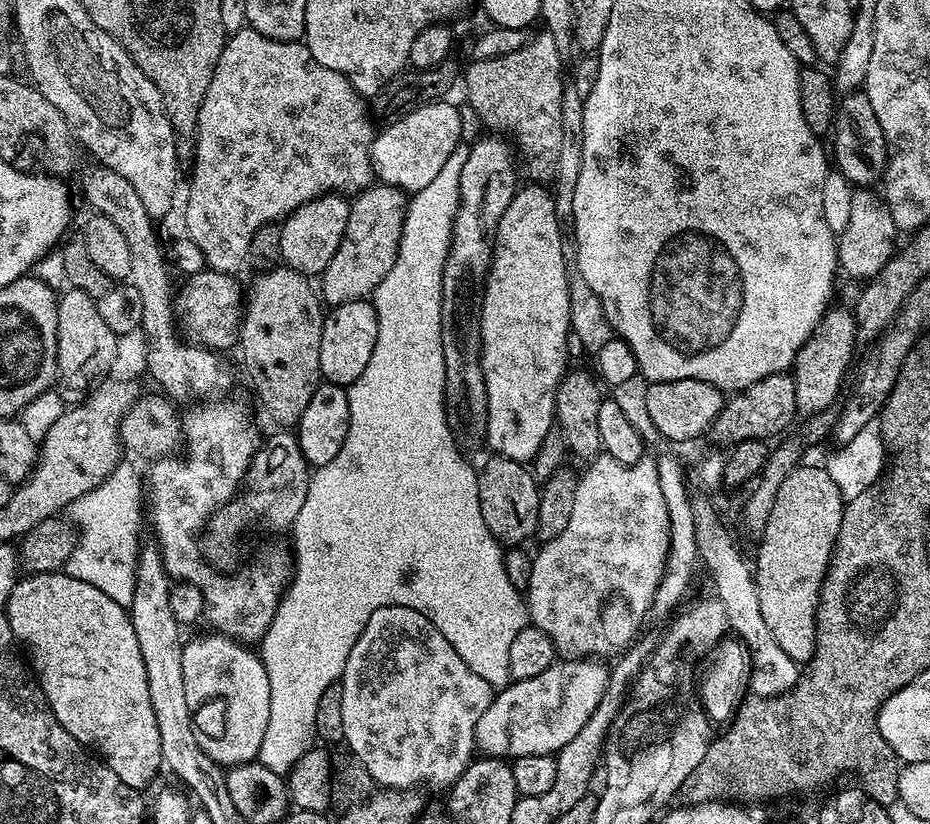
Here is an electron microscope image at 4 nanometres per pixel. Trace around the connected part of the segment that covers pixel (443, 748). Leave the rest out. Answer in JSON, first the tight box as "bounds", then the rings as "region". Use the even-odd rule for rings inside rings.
{"bounds":[339,606,494,789],"region":[[[382,606],[382,610],[374,610],[370,614],[370,622],[366,622],[366,630],[358,634],[358,642],[354,642],[354,650],[350,650],[350,658],[346,658],[346,670],[339,679],[342,686],[342,730],[344,731],[343,743],[348,744],[348,748],[353,752],[355,763],[381,789],[419,789],[419,784],[429,784],[432,788],[447,789],[455,780],[467,770],[468,765],[474,759],[474,753],[477,751],[475,727],[478,726],[478,720],[485,714],[487,707],[490,706],[494,697],[492,685],[486,682],[486,678],[478,678],[462,658],[458,658],[458,650],[446,642],[446,638],[418,610],[407,608],[406,606]]]}

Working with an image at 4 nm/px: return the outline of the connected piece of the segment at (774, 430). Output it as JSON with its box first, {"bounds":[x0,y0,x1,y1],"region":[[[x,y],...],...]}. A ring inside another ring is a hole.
{"bounds":[710,372,797,446],"region":[[[779,372],[778,374],[770,374],[761,381],[754,382],[748,388],[742,389],[741,392],[729,395],[725,399],[722,410],[718,414],[718,418],[712,423],[710,436],[713,436],[720,444],[728,444],[727,446],[735,446],[746,442],[747,440],[763,440],[771,441],[771,436],[776,436],[779,432],[784,432],[792,424],[792,419],[797,419],[796,411],[796,380],[788,372]]]}

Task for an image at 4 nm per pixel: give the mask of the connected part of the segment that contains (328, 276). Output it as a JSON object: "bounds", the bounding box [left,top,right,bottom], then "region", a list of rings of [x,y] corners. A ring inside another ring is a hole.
{"bounds":[318,182,405,306],"region":[[[379,182],[365,188],[363,192],[359,193],[349,203],[346,234],[342,234],[342,242],[338,246],[338,254],[334,254],[334,258],[330,258],[330,266],[326,266],[326,270],[321,272],[318,277],[318,283],[320,283],[320,288],[318,284],[318,292],[325,305],[335,306],[344,304],[347,300],[363,300],[371,297],[372,291],[379,286],[382,278],[386,278],[386,274],[390,274],[390,270],[396,261],[398,246],[402,238],[405,207],[405,193],[390,184]]]}

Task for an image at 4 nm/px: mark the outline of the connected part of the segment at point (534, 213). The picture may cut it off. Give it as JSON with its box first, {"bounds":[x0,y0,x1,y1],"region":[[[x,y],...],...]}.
{"bounds":[480,182,571,462],"region":[[[528,182],[523,186],[517,187],[514,198],[510,202],[510,206],[506,206],[506,214],[502,214],[502,222],[498,222],[498,230],[496,231],[496,248],[492,252],[492,269],[488,271],[488,279],[484,281],[482,285],[482,299],[480,301],[480,333],[482,334],[482,346],[480,348],[480,365],[482,366],[482,374],[484,375],[484,381],[486,382],[486,394],[488,395],[488,435],[486,437],[487,447],[492,447],[491,451],[497,456],[505,456],[511,460],[518,460],[521,462],[531,462],[535,460],[538,450],[542,446],[544,440],[549,439],[551,430],[554,428],[554,421],[556,418],[556,392],[560,388],[560,383],[564,380],[564,373],[569,371],[570,364],[568,364],[568,340],[570,342],[571,328],[571,312],[570,312],[570,275],[568,276],[568,270],[570,272],[570,263],[562,256],[562,243],[561,235],[558,232],[558,221],[555,213],[555,198],[553,193],[549,191],[543,183],[540,182]]]}

